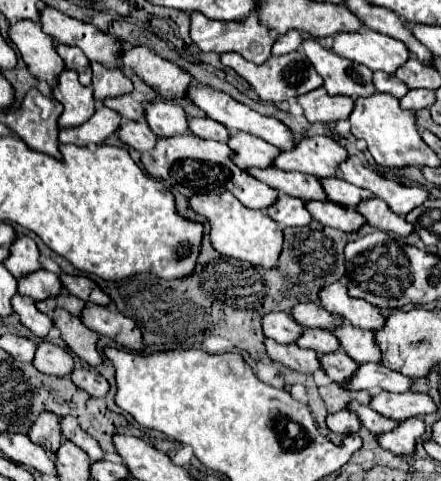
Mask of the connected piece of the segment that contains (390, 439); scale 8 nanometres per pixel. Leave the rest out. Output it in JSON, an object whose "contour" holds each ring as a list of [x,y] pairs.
{"contour":[[[407,419],[403,423],[399,423],[399,427],[395,431],[389,431],[387,435],[379,435],[377,439],[383,449],[389,449],[391,453],[405,459],[415,453],[417,439],[423,437],[423,433],[425,433],[423,419]]]}

